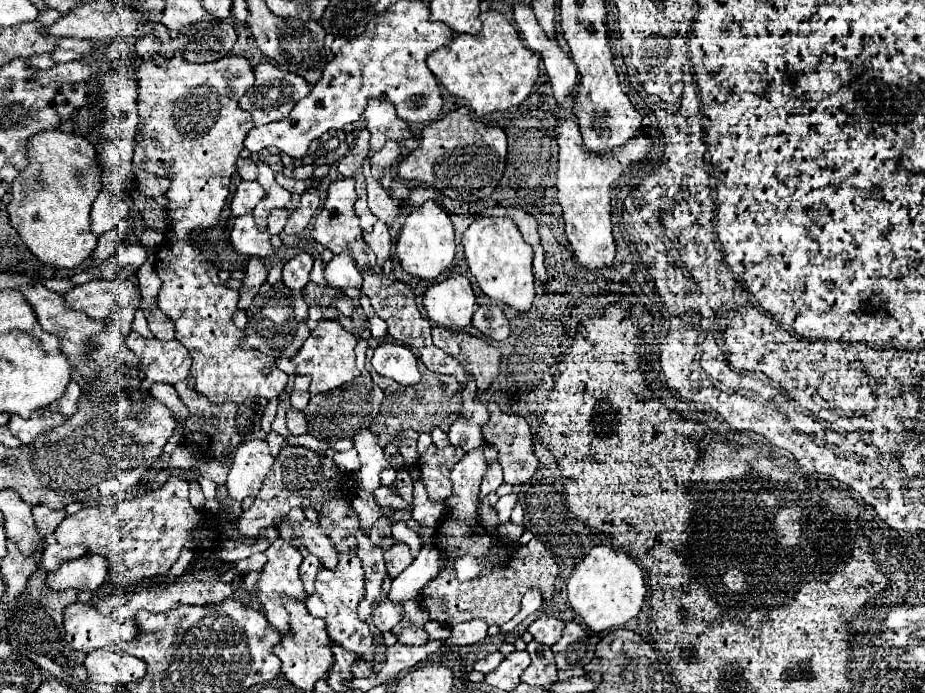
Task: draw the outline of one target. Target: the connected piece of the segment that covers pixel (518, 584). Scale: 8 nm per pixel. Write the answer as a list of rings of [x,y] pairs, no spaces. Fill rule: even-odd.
[[[533,539],[529,545],[521,545],[519,551],[515,553],[515,559],[509,559],[507,565],[493,565],[493,569],[487,569],[483,575],[471,581],[462,583],[455,581],[455,575],[447,565],[439,577],[435,577],[431,583],[423,587],[421,597],[429,611],[429,617],[447,627],[455,627],[474,618],[485,619],[489,625],[503,625],[517,615],[523,595],[531,587],[539,587],[541,593],[553,595],[555,579],[557,579],[555,559],[547,553],[541,541]]]

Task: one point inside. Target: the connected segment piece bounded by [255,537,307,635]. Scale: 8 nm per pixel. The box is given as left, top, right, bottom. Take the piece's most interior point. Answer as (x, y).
(279, 577)

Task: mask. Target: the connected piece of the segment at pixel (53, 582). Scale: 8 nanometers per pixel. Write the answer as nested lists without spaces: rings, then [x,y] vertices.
[[[87,553],[79,559],[63,561],[61,567],[47,577],[47,585],[55,591],[91,589],[95,591],[107,577],[107,561],[101,555]]]

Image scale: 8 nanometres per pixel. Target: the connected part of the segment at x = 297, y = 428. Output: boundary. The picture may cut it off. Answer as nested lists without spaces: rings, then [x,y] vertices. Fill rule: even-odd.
[[[287,409],[287,427],[293,435],[303,435],[307,433],[307,419],[303,411],[297,409]]]

